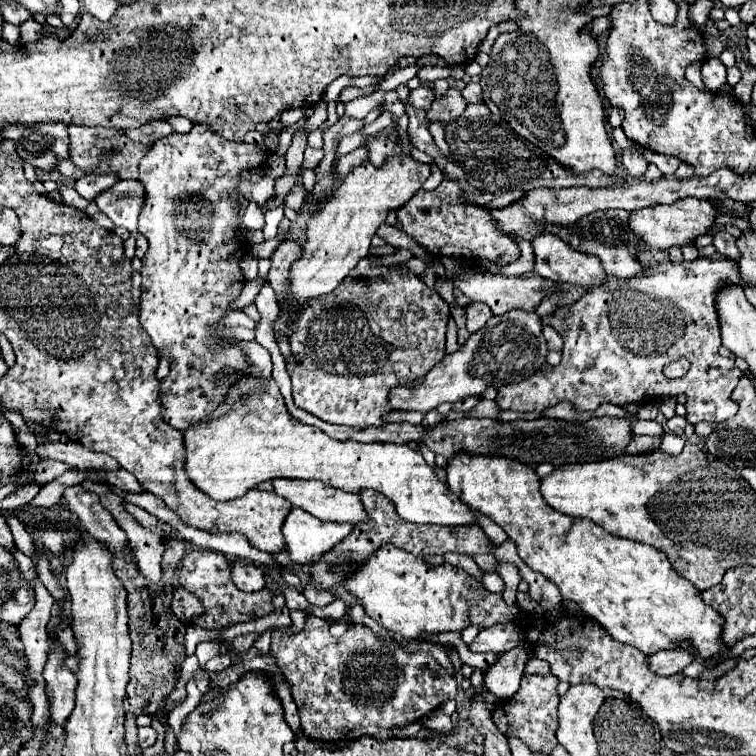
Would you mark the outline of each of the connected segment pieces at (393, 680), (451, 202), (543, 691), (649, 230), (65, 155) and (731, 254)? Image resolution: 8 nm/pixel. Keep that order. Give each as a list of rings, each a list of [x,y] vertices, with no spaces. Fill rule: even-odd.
[[[309,615],[305,629],[297,635],[273,633],[271,655],[281,667],[285,681],[291,687],[293,699],[297,703],[301,715],[301,729],[307,737],[317,741],[353,741],[357,737],[377,737],[393,739],[391,731],[395,727],[405,727],[411,721],[411,713],[417,711],[417,721],[423,719],[429,711],[439,709],[445,701],[457,697],[457,681],[453,677],[449,653],[435,643],[415,643],[401,649],[401,645],[393,645],[389,637],[373,637],[365,629],[365,625],[349,625],[347,633],[339,639],[329,633],[327,619],[319,619]]]
[[[443,181],[435,191],[417,191],[409,203],[397,209],[397,219],[403,223],[403,231],[431,255],[455,257],[467,263],[485,259],[499,267],[517,261],[521,255],[519,245],[501,229],[497,229],[497,223],[491,219],[489,211],[473,203],[465,205],[461,189],[451,181]]]
[[[525,675],[521,679],[519,691],[511,699],[503,699],[497,703],[493,711],[493,721],[507,737],[519,737],[525,745],[529,745],[531,751],[537,753],[551,753],[551,749],[557,745],[557,705],[559,697],[555,693],[559,679],[553,675]]]
[[[685,197],[671,205],[653,205],[653,207],[641,209],[641,211],[633,211],[629,227],[633,229],[633,233],[637,233],[643,239],[645,251],[653,251],[655,247],[667,251],[671,247],[691,245],[691,243],[695,243],[697,237],[709,233],[713,229],[717,213],[719,213],[719,209],[713,205],[713,201]]]
[[[61,123],[9,125],[1,133],[17,145],[21,159],[39,171],[49,173],[59,165],[59,161],[69,159],[69,135],[67,127]]]
[[[717,231],[713,235],[713,245],[717,249],[717,253],[729,257],[729,259],[739,259],[739,249],[735,245],[735,237],[729,235],[727,231]]]

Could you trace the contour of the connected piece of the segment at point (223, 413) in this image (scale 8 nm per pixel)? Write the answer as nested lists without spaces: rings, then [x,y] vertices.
[[[247,375],[247,379],[241,379],[237,385],[231,387],[231,391],[227,393],[223,405],[213,413],[213,417],[207,417],[205,421],[197,421],[191,425],[191,429],[185,429],[183,433],[183,439],[185,439],[185,473],[189,477],[189,481],[201,489],[205,495],[209,495],[211,499],[215,501],[233,501],[233,499],[239,499],[243,497],[249,489],[253,489],[257,483],[261,481],[271,481],[271,479],[277,479],[277,477],[289,477],[289,479],[319,479],[323,481],[325,485],[331,485],[331,487],[337,487],[337,489],[343,489],[347,493],[359,493],[361,489],[375,489],[379,493],[383,493],[385,497],[389,497],[395,505],[395,511],[397,515],[403,519],[403,521],[409,521],[409,523],[415,523],[415,525],[475,525],[477,523],[477,517],[475,513],[459,499],[457,493],[453,493],[447,483],[439,481],[435,471],[425,463],[421,451],[413,451],[409,449],[407,445],[395,445],[395,443],[359,443],[359,441],[335,441],[331,437],[327,437],[325,433],[321,433],[321,429],[317,427],[309,427],[309,425],[303,425],[299,421],[295,421],[289,413],[287,413],[287,407],[285,407],[285,401],[283,401],[283,395],[279,393],[279,387],[273,379],[261,379],[257,375]]]

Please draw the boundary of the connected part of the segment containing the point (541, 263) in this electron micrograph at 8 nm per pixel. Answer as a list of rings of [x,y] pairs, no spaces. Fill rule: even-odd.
[[[541,233],[533,239],[535,249],[535,273],[545,279],[571,283],[585,289],[607,283],[607,273],[601,267],[599,257],[581,253],[563,243],[557,235]]]

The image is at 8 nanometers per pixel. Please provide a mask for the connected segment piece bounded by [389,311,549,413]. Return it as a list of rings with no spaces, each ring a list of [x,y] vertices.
[[[509,311],[505,315],[491,317],[485,327],[473,333],[457,353],[447,355],[441,363],[437,363],[421,383],[393,389],[389,395],[391,407],[427,413],[445,401],[455,403],[473,395],[481,395],[487,387],[499,389],[501,385],[525,381],[525,377],[531,377],[547,363],[549,347],[541,329],[543,323],[537,313]]]

